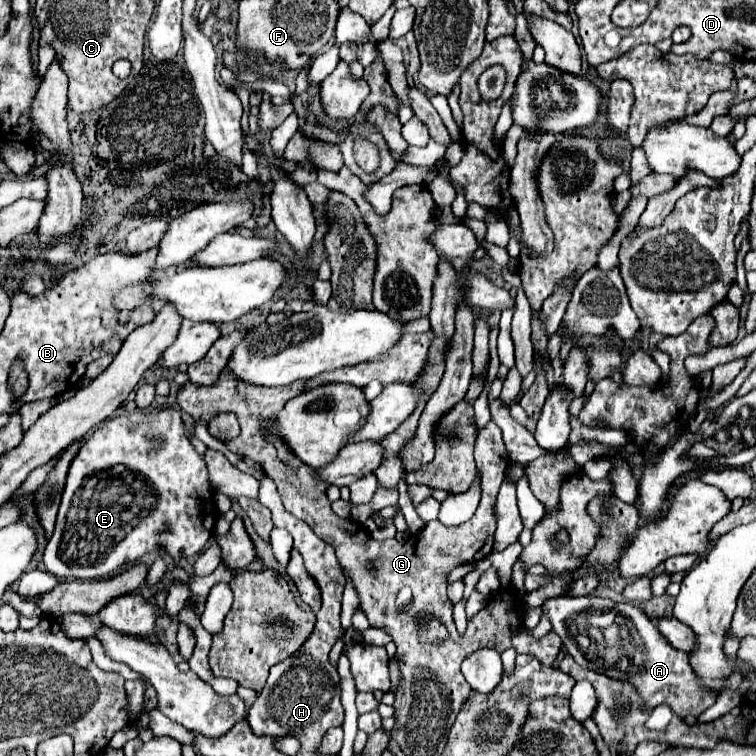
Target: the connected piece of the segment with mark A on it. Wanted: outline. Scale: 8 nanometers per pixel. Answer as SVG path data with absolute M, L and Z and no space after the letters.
M559 596L545 600L541 610L551 620L553 632L561 638L565 650L579 666L607 674L615 680L631 682L645 708L669 704L679 718L685 718L689 714L699 716L715 702L717 696L707 694L707 690L699 686L699 678L695 678L687 654L663 640L641 608L597 596Z

